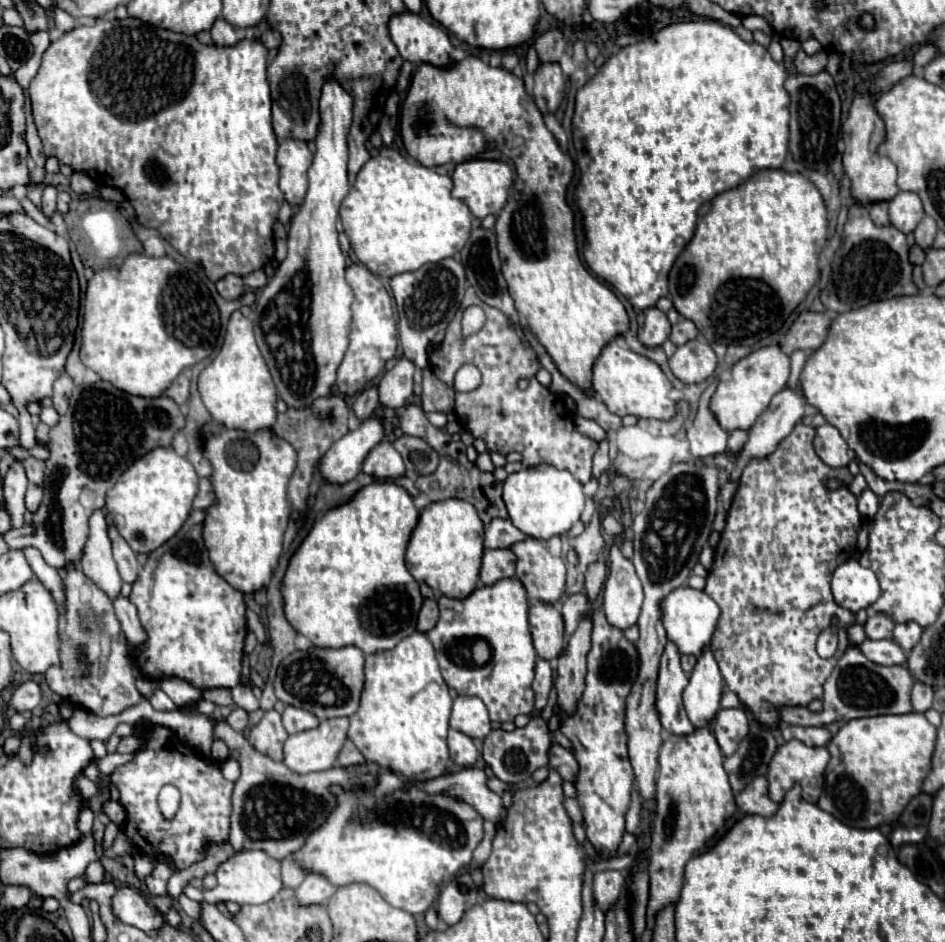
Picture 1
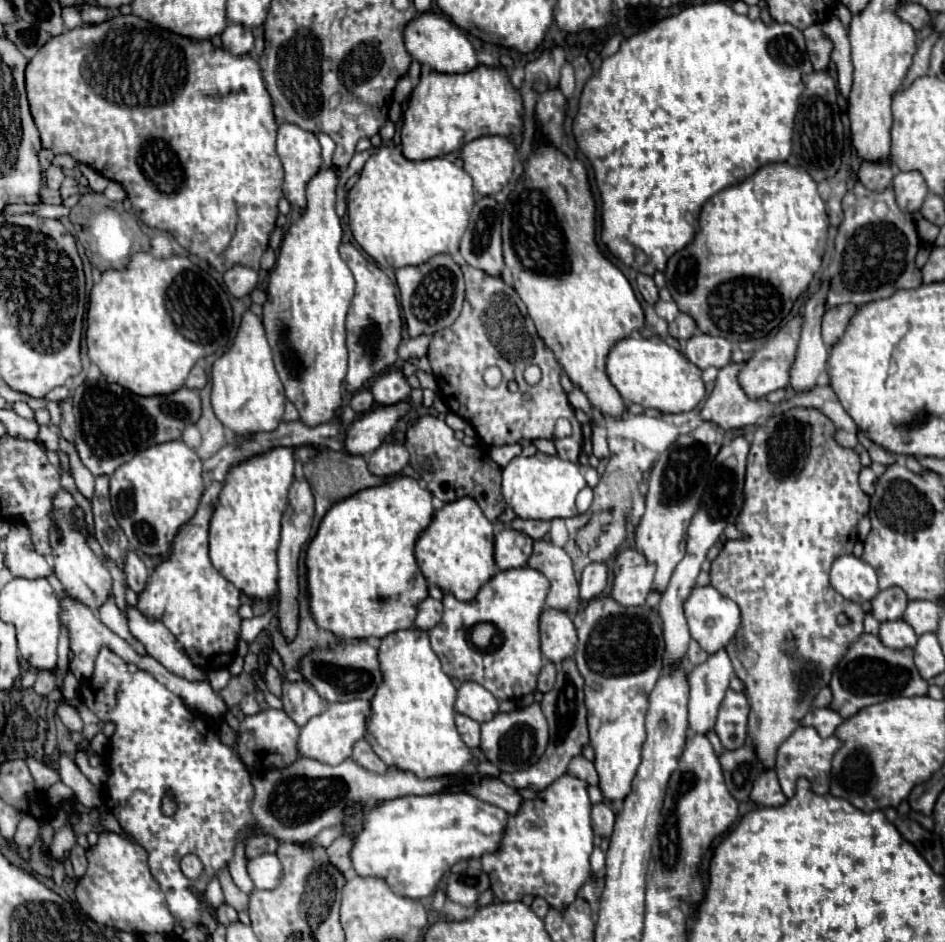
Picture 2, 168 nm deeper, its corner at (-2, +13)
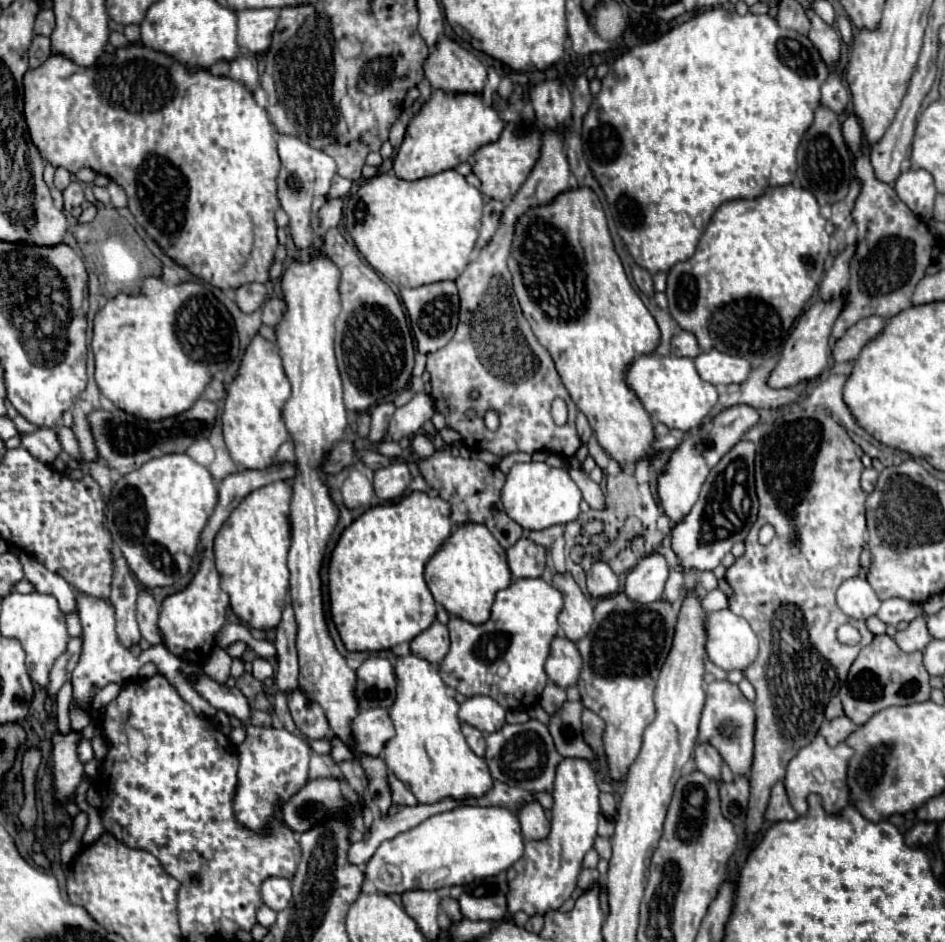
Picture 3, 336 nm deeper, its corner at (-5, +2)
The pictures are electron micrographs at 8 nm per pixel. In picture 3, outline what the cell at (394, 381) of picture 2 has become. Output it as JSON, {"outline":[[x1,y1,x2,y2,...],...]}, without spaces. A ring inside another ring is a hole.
{"outline":[[384,402,384,404,378,404,374,410,372,410,372,428,370,428,370,434,368,434,368,440,372,444,378,444,382,442,386,430,388,430,388,424,390,424,390,418,394,414,394,404,392,402]]}

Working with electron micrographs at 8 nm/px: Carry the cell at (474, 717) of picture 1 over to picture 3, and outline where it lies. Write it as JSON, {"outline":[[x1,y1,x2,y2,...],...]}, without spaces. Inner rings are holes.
{"outline":[[472,696,464,704,460,704,458,718,474,728,478,728,484,734,496,732,504,726,506,710,492,700,490,696]]}

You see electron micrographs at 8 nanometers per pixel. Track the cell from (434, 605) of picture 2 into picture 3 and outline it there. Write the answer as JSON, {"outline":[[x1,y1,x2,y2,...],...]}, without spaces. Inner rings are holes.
{"outline":[[438,620,422,634,418,634,412,642,410,642,412,654,430,662,430,664,438,664,444,660,444,656,448,654,450,648,450,640,448,640,448,628,444,624,440,624]]}

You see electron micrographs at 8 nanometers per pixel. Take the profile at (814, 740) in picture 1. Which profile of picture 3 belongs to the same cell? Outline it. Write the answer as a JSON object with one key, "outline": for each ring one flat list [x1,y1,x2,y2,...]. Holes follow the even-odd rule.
{"outline":[[842,716,842,718,838,718,838,720,830,720,830,722,826,720,826,722,822,722,820,734,826,738,826,742,828,742,830,746,836,746,836,744,844,742,856,728,858,728,858,726,856,726,850,718]]}

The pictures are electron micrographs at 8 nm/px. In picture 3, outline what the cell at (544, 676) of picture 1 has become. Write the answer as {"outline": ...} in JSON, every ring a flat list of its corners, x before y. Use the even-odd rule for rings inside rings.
{"outline":[[548,682,548,686,546,686,544,692,542,692,540,706,552,716,554,712,558,712,558,708,560,708,564,702,566,702,566,692,564,692,560,686]]}

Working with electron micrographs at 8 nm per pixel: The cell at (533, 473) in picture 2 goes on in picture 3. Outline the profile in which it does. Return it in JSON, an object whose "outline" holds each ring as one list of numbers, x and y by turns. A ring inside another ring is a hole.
{"outline":[[546,462,512,466,502,488,502,504,506,514,526,530,544,530,554,524,568,524,570,520,576,520,580,514,580,500,582,492,572,482,568,472,552,468]]}

